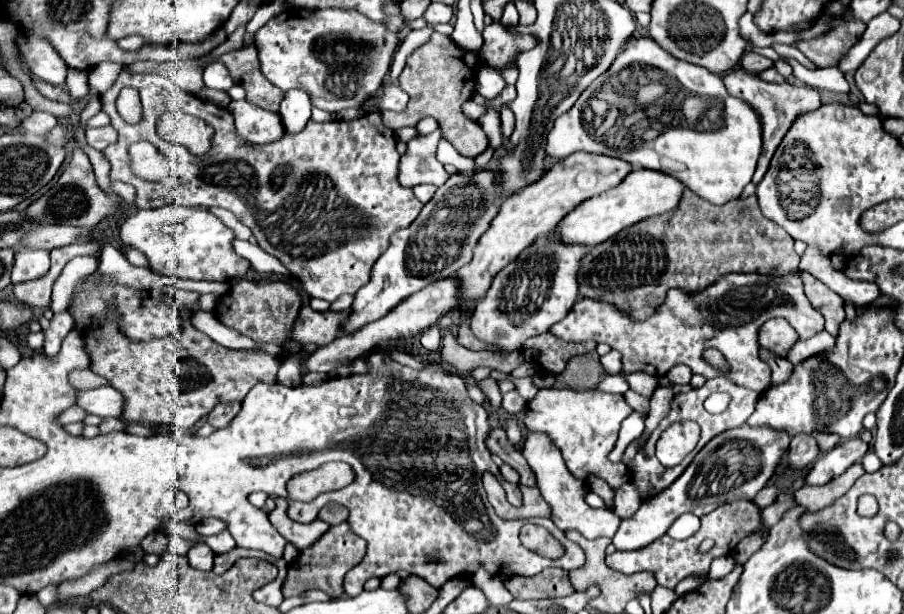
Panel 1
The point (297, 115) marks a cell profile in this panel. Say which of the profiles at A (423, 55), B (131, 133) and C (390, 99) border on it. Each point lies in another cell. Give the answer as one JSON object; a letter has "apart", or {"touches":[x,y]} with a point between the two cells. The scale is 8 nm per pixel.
{"A":"apart","B":{"touches":[301,129]},"C":"apart"}

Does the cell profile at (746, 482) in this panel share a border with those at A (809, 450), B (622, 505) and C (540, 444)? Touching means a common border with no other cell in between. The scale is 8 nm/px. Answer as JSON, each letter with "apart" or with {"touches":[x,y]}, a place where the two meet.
{"A":{"touches":[788,446]},"B":{"touches":[634,512]},"C":{"touches":[617,529]}}

